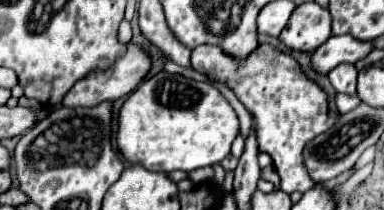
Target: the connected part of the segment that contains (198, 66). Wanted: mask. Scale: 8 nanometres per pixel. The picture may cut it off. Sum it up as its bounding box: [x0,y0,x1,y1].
[191,45,338,191]

